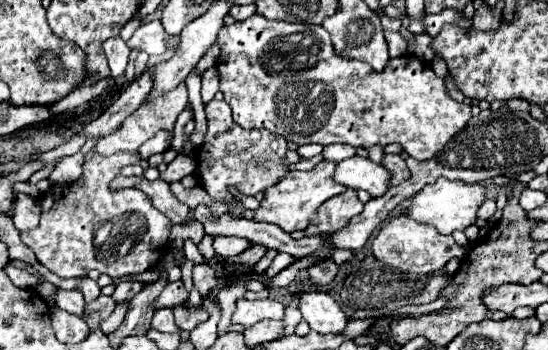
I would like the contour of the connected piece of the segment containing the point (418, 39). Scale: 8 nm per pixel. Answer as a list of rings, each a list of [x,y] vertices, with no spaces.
[[[415,34],[413,40],[409,40],[409,54],[417,54],[421,60],[431,62],[433,60],[433,50],[429,48],[431,44],[431,36],[429,34]]]

